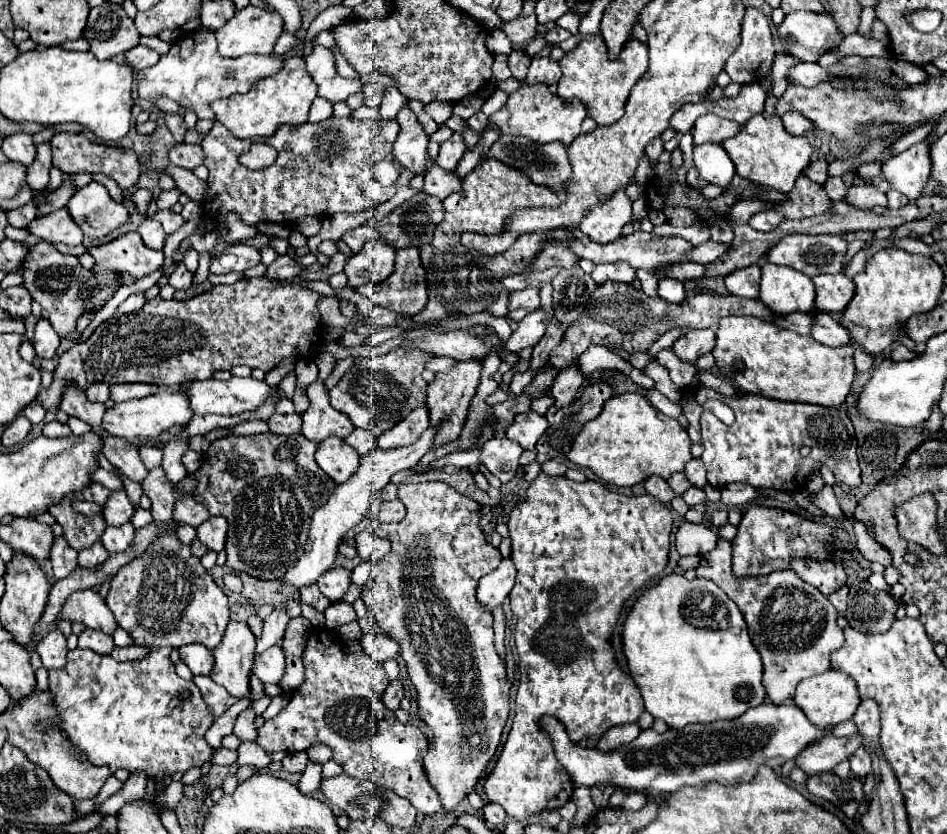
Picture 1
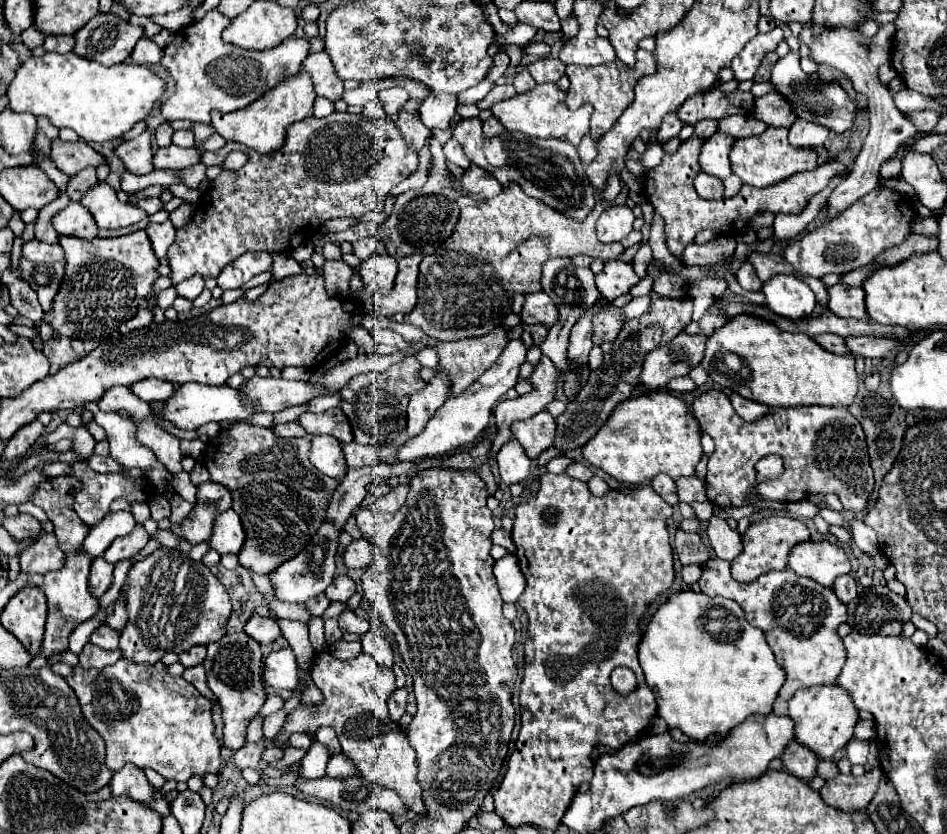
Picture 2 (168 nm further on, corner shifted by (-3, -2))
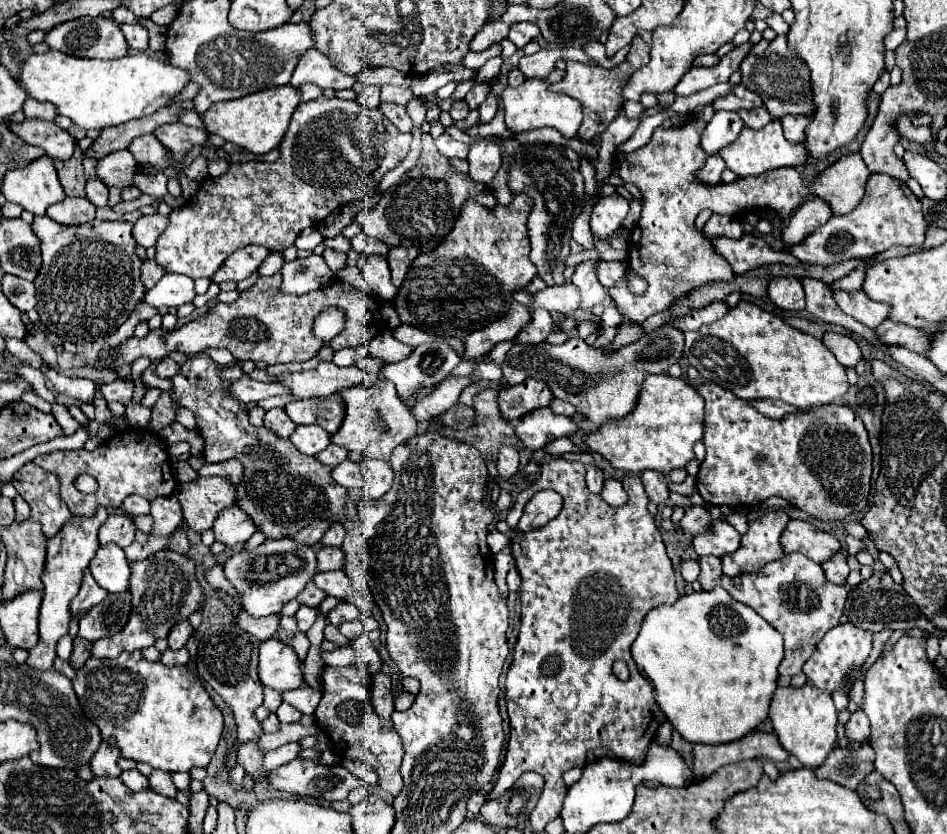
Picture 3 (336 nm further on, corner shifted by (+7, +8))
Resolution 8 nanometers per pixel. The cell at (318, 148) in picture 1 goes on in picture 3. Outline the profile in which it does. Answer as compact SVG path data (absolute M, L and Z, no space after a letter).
M318 96L312 102L300 104L290 120L290 126L280 142L280 158L276 162L228 162L228 170L220 176L208 176L186 208L172 210L168 228L156 242L156 264L166 272L186 274L190 278L212 278L224 260L248 244L258 244L270 252L282 252L292 246L296 236L316 222L324 220L338 206L366 198L372 186L378 186L382 176L396 168L410 152L412 134L400 132L378 110L364 110L356 100L340 100Z

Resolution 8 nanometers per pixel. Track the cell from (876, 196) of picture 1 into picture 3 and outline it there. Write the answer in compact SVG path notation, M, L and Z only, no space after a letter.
M872 174L868 178L864 198L852 212L832 216L824 226L808 234L800 244L792 244L792 248L786 248L786 252L796 256L802 264L828 266L850 258L874 256L894 244L920 246L924 242L924 230L926 220L922 214L922 206L912 190L896 178L890 178L886 174Z

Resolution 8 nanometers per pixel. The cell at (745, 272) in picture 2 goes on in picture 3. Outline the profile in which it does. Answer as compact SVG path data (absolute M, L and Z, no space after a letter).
M744 234L740 240L728 240L728 238L714 238L712 240L718 254L722 254L728 264L732 266L734 274L746 274L752 268L758 268L762 264L786 264L786 266L798 266L802 264L788 252L774 250L768 242L754 234Z

